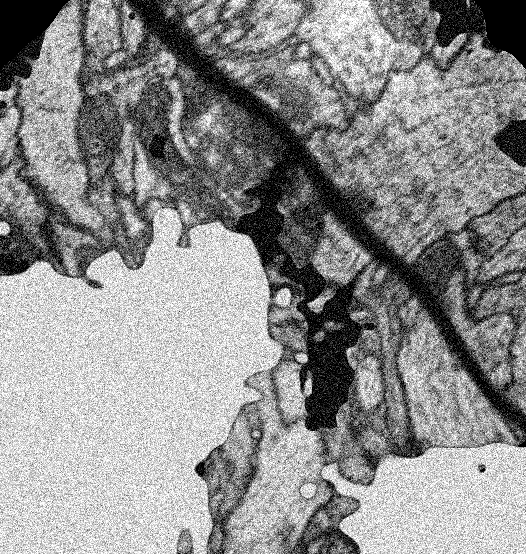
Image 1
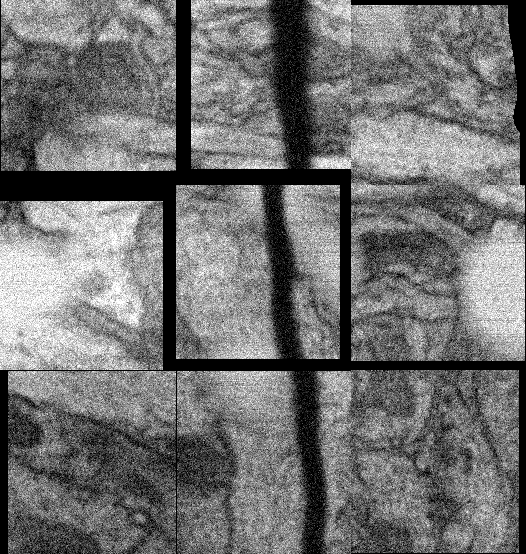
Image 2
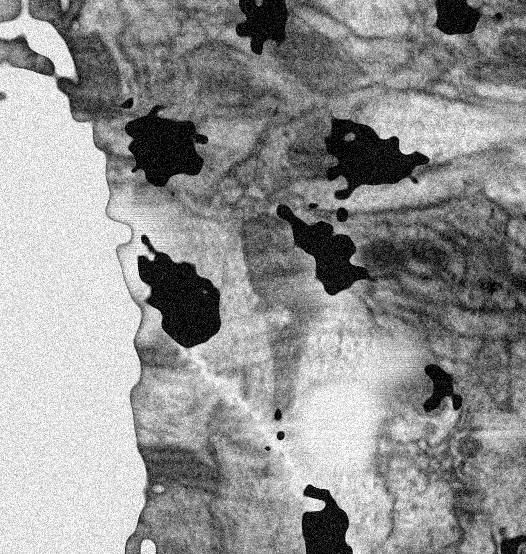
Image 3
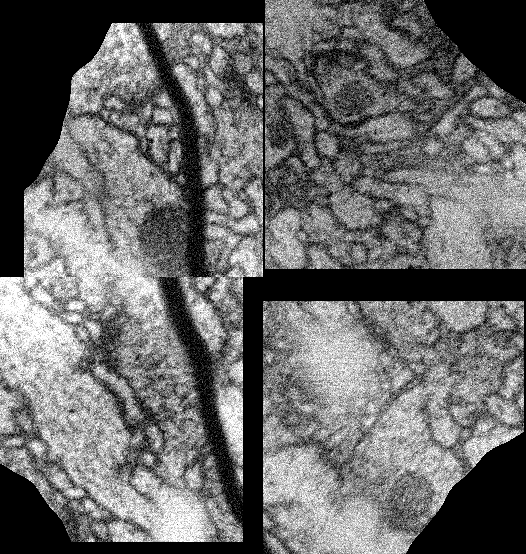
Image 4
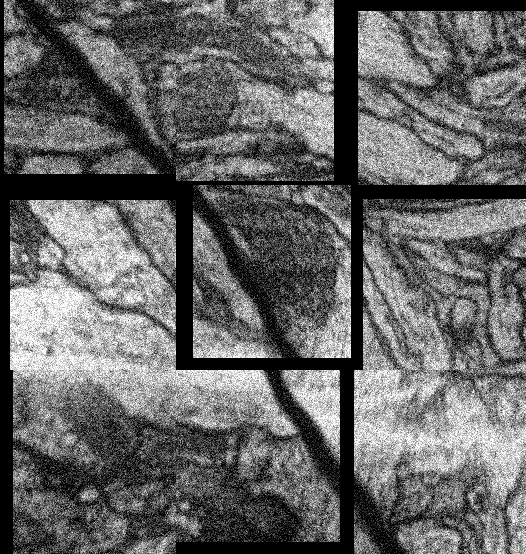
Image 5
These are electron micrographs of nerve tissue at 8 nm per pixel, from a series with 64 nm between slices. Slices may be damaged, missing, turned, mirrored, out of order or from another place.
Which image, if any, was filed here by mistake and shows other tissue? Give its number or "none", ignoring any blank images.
4

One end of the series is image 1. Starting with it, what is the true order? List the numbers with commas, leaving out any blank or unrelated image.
1, 2, 3, 5

